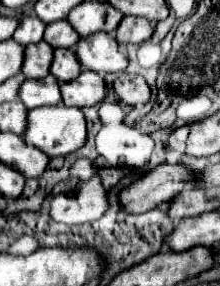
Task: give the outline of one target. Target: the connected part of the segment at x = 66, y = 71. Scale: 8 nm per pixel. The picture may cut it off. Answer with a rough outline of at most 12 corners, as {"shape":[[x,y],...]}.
{"shape":[[55,49],[51,75],[59,83],[79,73],[69,49]]}

